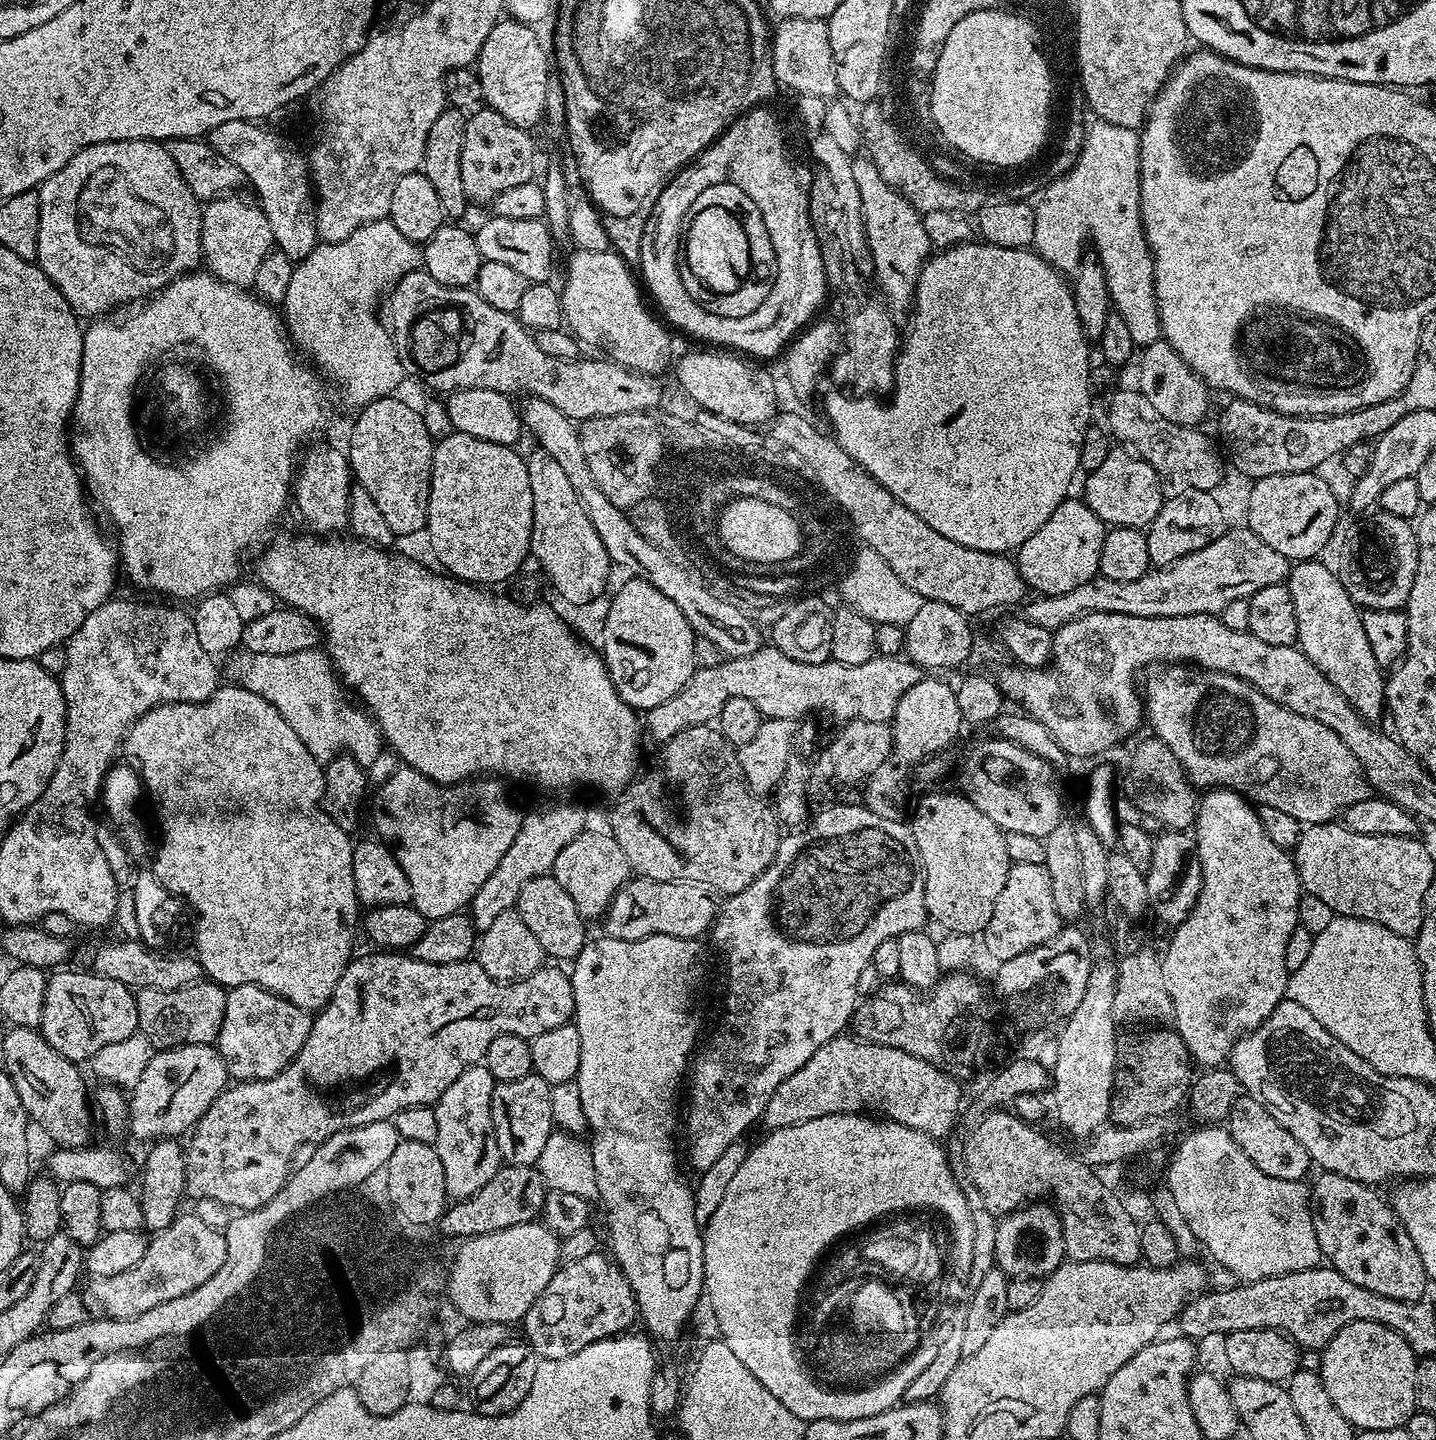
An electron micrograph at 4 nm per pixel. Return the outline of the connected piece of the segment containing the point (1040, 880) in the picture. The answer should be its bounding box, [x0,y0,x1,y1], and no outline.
[984,864,1062,962]

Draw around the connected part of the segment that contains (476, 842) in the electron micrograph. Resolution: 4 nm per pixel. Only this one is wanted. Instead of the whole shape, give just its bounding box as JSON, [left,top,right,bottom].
[370,766,524,921]

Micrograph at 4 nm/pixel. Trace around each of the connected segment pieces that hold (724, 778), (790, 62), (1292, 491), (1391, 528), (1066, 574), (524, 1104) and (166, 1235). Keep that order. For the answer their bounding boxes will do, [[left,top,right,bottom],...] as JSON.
[[610,724,782,898],[770,18,837,98],[1247,472,1339,562],[1338,510,1418,611],[1014,499,1106,596],[492,1074,554,1165],[91,1215,226,1320]]

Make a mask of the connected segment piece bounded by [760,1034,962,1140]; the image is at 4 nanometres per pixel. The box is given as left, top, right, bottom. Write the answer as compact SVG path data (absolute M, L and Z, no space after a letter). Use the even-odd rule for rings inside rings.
M841 1034L819 1047L801 1070L796 1070L774 1090L774 1095L760 1119L767 1131L776 1131L788 1125L801 1124L820 1117L871 1114L939 1140L950 1134L948 1132L955 1124L962 1104L962 1088L957 1077L950 1076L930 1065L930 1062L896 1047L866 1043L859 1038L847 1036L849 1035Z

